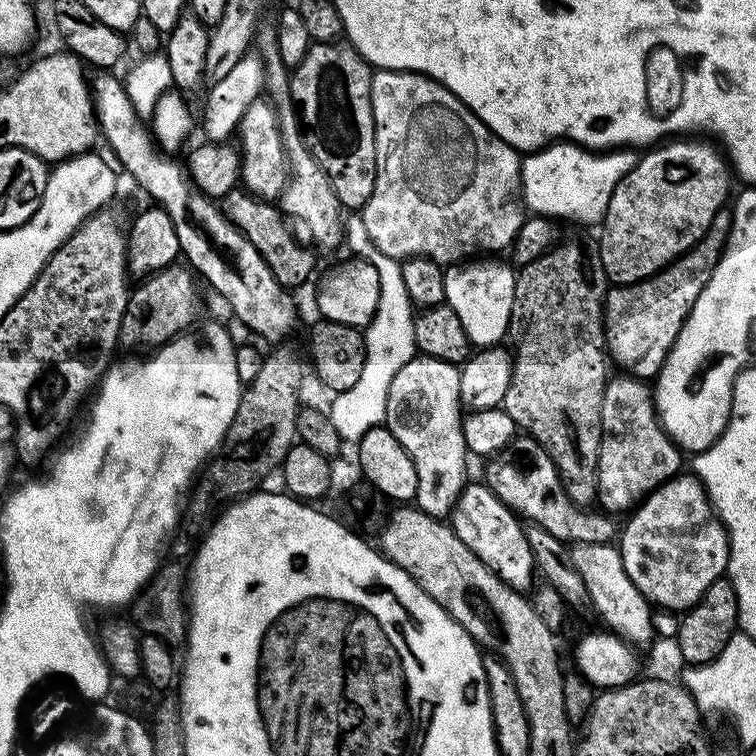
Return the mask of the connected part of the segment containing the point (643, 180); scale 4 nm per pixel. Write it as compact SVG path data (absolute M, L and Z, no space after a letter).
M672 138L645 152L648 153L637 159L622 182L614 186L614 194L610 194L610 206L606 206L606 214L598 228L598 255L602 270L612 286L640 284L677 260L683 252L689 252L703 238L706 230L710 230L710 222L714 222L716 215L725 211L733 191L733 173L715 143L700 138Z

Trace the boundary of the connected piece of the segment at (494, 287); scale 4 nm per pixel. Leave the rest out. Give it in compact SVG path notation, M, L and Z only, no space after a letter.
M476 258L471 262L461 262L449 267L444 274L445 301L452 307L454 314L458 314L458 322L462 322L462 330L468 335L469 345L481 349L499 345L512 323L516 272L511 263L499 264L496 260L499 259Z

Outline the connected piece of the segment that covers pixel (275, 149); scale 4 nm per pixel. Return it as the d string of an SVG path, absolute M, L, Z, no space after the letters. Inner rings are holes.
M259 98L248 106L240 120L239 136L238 148L243 153L240 157L240 179L243 187L253 196L260 197L261 201L279 201L284 187L288 184L290 173L288 156L284 152L284 139L280 133L280 117L276 115L275 107L267 99ZM252 140L256 143L256 148L252 148Z

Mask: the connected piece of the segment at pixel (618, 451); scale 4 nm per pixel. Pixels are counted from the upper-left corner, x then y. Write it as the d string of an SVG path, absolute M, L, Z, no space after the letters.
M616 375L609 379L602 398L602 446L598 454L596 499L608 514L635 509L645 496L681 471L682 457L681 448L660 424L653 389L639 376Z

